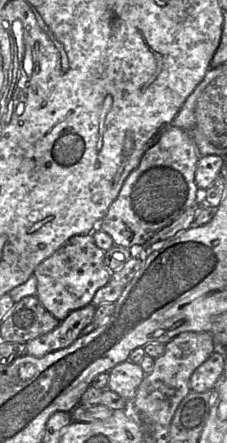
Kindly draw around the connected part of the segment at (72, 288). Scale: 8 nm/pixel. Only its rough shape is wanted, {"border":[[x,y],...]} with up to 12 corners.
{"border":[[92,233],[35,269],[36,297],[56,319],[90,304],[112,272]]}

